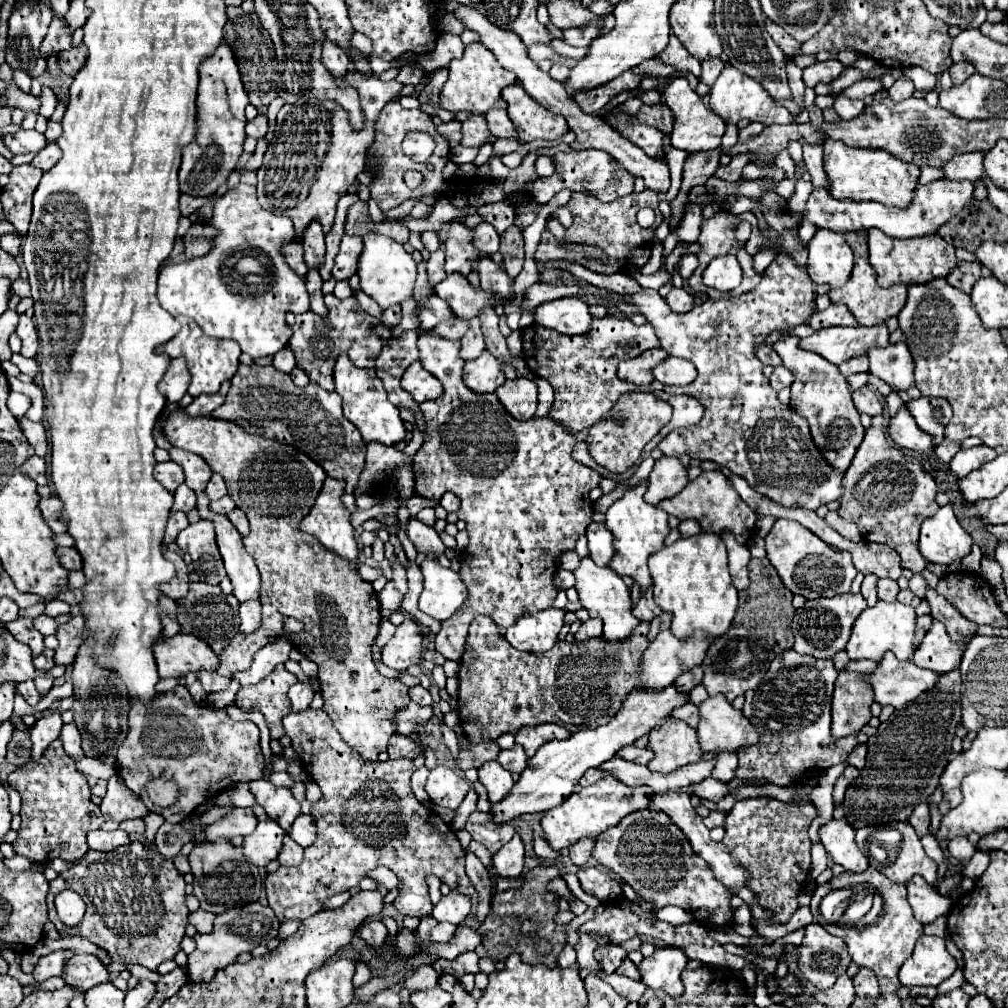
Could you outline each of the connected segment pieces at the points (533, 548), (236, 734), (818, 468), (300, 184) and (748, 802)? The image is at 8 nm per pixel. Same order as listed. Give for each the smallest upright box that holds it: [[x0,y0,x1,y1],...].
[[414,331,600,661],[116,687,264,823],[520,255,842,509],[256,71,402,241],[722,797,816,923]]

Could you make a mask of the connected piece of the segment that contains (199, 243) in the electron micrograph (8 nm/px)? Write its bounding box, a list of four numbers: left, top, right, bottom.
[184,225,218,259]

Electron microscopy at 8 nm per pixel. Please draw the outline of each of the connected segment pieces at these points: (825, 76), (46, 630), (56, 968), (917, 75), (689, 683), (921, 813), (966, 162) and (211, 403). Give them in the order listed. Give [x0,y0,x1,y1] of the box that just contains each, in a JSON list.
[[804,59,844,87],[34,615,58,635],[32,951,66,979],[904,67,938,91],[674,667,704,693],[910,803,930,837],[944,151,984,181],[184,383,230,417]]

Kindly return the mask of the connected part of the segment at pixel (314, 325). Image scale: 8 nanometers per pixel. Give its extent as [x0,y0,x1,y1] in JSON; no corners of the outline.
[288,293,390,391]

